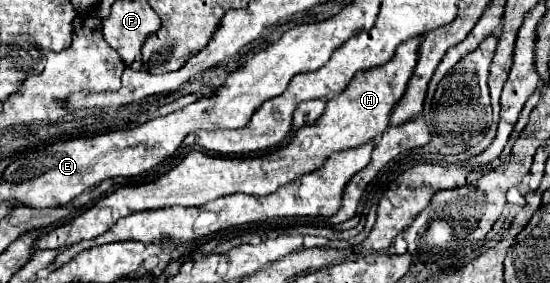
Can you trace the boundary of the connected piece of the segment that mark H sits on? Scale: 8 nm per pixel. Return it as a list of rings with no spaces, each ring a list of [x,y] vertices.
[[[421,35],[417,39],[409,39],[409,43],[401,43],[397,47],[397,55],[385,67],[375,67],[373,71],[361,71],[353,83],[349,83],[349,91],[335,95],[327,101],[325,113],[317,123],[301,127],[289,145],[293,145],[293,157],[283,159],[265,159],[261,155],[249,157],[211,157],[201,151],[191,151],[175,169],[155,179],[153,183],[135,185],[135,187],[119,187],[111,195],[101,197],[91,209],[77,215],[67,225],[53,229],[51,233],[41,235],[35,243],[37,249],[63,249],[83,239],[93,239],[103,235],[109,227],[113,227],[121,217],[127,217],[137,211],[147,209],[163,209],[173,205],[195,207],[205,205],[217,197],[231,193],[247,193],[247,195],[269,195],[277,191],[281,185],[299,179],[301,175],[315,171],[321,163],[335,151],[345,151],[359,147],[361,143],[375,141],[389,127],[389,117],[393,107],[405,93],[405,87],[413,75],[413,67],[417,65],[417,47],[421,45]]]

